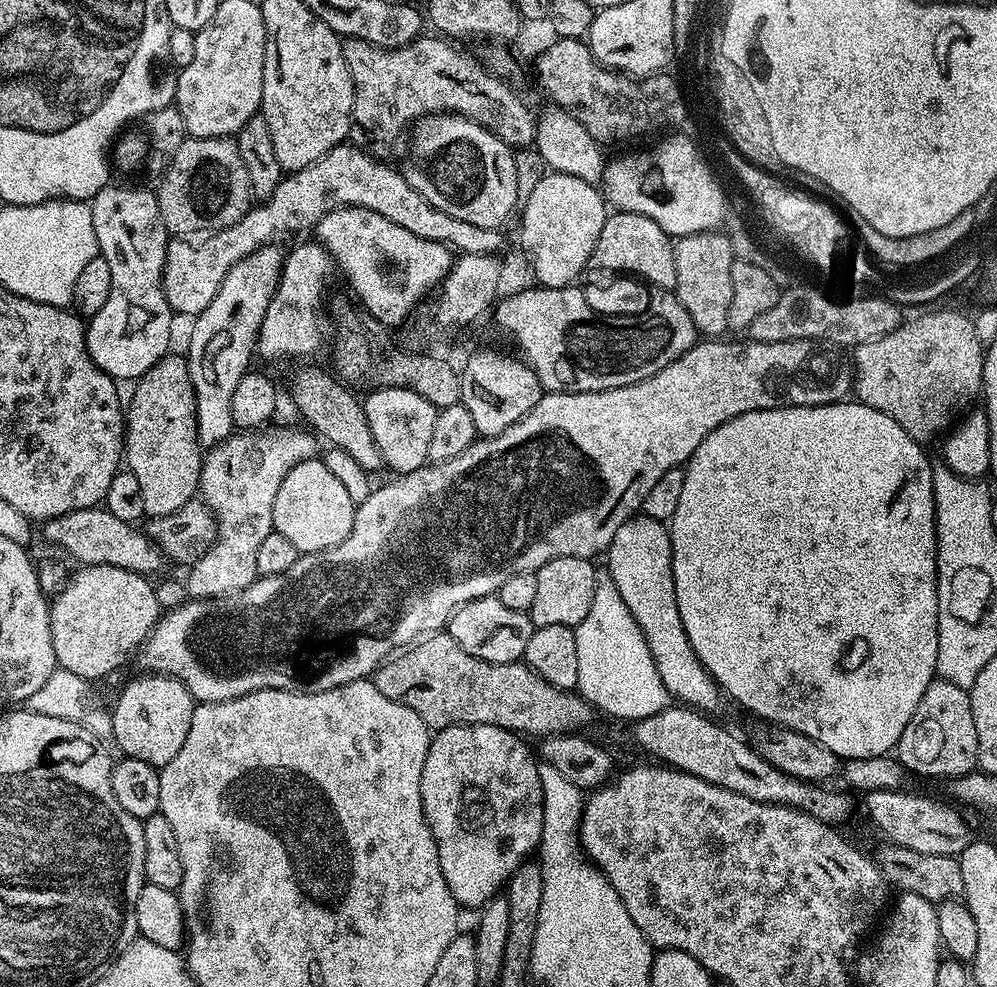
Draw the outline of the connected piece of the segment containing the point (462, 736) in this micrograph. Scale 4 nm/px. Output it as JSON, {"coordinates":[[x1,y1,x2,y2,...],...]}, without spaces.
{"coordinates":[[455,724,449,728,439,729,431,737,426,754,426,762,422,766,422,806,426,814,426,822,432,831,434,842,438,846,438,862,442,866,442,878,446,878,446,886,450,886,450,894,454,894,457,905,465,909,473,908,479,910,484,907,487,900,493,900,494,897,501,895,502,889,512,879,520,864,529,859,528,856,537,851,540,846,540,839,543,836,543,792,542,782,539,781,539,768,537,757,523,744,515,732,508,732,498,726,489,724]]}

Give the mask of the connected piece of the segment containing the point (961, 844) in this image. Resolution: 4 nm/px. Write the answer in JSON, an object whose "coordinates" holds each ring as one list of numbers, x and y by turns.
{"coordinates":[[874,790,863,793,864,808,872,824,885,836,888,844,897,844,906,850,918,850,918,854,942,854,959,857,962,850,972,843,973,833,968,833,968,824,955,812,924,796,914,796,909,790]]}

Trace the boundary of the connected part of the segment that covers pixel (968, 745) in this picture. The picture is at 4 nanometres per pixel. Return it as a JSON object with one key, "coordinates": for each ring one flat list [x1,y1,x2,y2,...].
{"coordinates":[[933,680,922,702,918,702,918,710,914,710,906,730,902,730,902,738,896,743,894,755,909,773,917,772,920,776,951,778,973,771,977,767,978,734,974,730,974,714,970,714,968,689,954,686,949,680]]}

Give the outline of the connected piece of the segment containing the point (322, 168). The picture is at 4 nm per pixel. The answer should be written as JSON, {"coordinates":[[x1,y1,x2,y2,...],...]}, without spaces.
{"coordinates":[[345,142,318,162,285,175,269,200,249,208,234,226,211,233,205,244,192,244,196,242,188,238,169,239,164,263,166,302,177,317,194,318,202,314,202,310,214,302,214,294,218,294,218,286,222,286,222,278,226,278,230,266,260,248,280,242,276,240,291,232,315,229,316,223,336,208,374,210,382,214,382,218,390,218,390,222,402,226,402,230,410,230,410,234,418,238,442,244,456,254,491,256,503,253,504,236,500,228,483,228,462,222,462,218,450,218,450,214,430,206,418,190,411,188,401,171,396,169,395,172,390,165,355,148,352,142]]}

